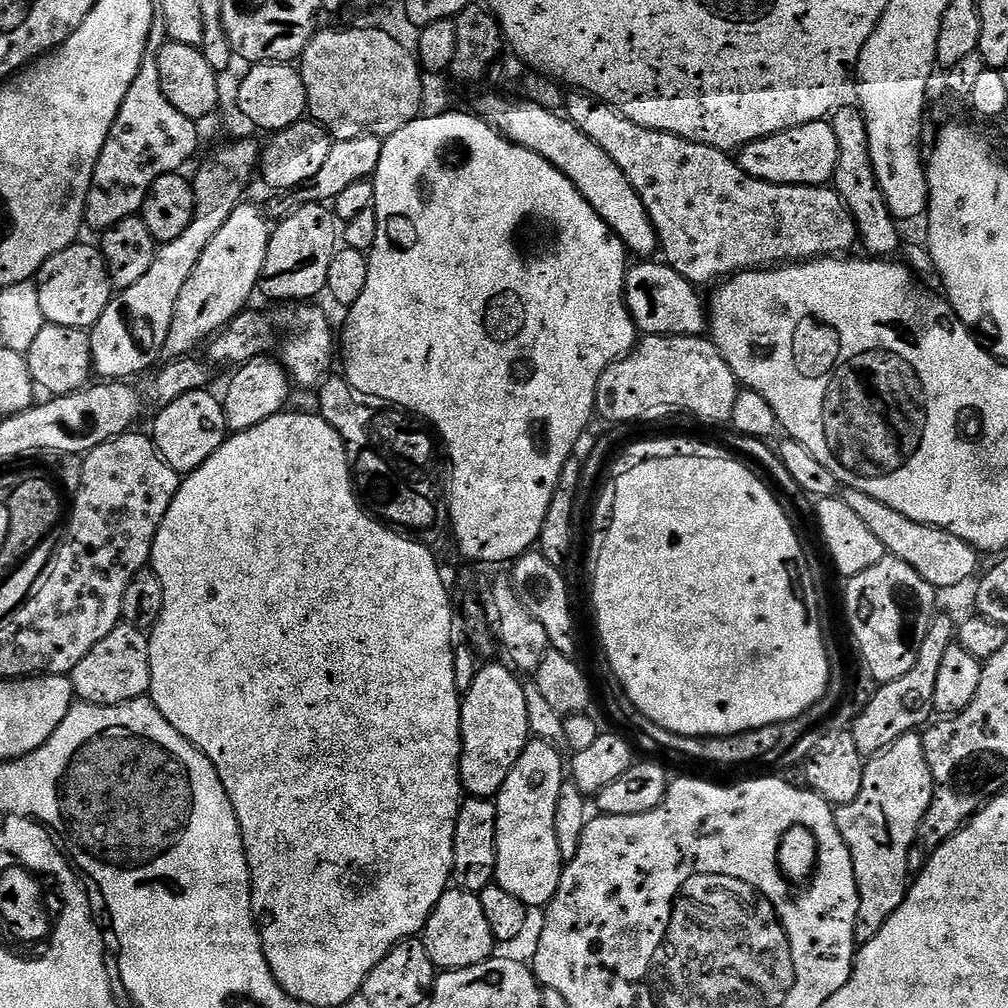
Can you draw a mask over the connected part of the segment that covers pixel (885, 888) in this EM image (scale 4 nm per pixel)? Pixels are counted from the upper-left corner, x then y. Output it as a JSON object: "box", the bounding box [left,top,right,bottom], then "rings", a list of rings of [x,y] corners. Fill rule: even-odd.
{"box":[835,731,932,945],"rings":[[[919,731],[902,734],[898,742],[894,742],[886,750],[871,757],[864,765],[862,774],[862,790],[858,790],[858,798],[854,802],[839,805],[835,809],[836,825],[850,850],[850,858],[854,862],[854,878],[858,886],[858,918],[854,922],[854,934],[857,945],[870,942],[882,926],[902,906],[908,893],[910,872],[908,876],[908,855],[912,852],[912,843],[917,843],[920,835],[920,823],[926,810],[932,805],[932,775],[930,762],[926,762],[924,737]]]}

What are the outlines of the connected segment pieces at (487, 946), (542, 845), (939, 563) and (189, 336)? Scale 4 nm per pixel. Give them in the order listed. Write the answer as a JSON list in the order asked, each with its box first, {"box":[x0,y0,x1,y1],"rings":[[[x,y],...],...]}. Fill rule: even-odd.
[{"box":[422,886,497,970],"rings":[[[455,886],[445,890],[440,901],[434,906],[424,927],[422,939],[426,954],[430,954],[430,962],[437,970],[481,964],[492,959],[497,947],[494,934],[490,930],[490,922],[486,922],[486,914],[482,914],[479,895]]]},{"box":[494,739,566,910],"rings":[[[529,739],[518,762],[514,762],[514,770],[510,770],[510,778],[494,798],[498,814],[494,883],[530,910],[547,909],[566,863],[558,850],[558,834],[554,834],[554,810],[558,810],[558,794],[566,782],[566,760],[560,753],[561,749],[553,744]]]},{"box":[842,488,978,588],"rings":[[[844,488],[842,498],[846,506],[850,506],[850,510],[854,510],[862,522],[866,522],[866,527],[878,537],[878,542],[882,542],[885,553],[906,562],[906,566],[914,566],[914,570],[918,570],[918,574],[922,574],[922,578],[926,578],[932,588],[964,586],[972,575],[977,575],[978,553],[969,544],[962,542],[962,538],[954,538],[954,534],[941,528],[914,522],[914,518],[906,518],[906,514],[890,510],[886,502],[878,502],[878,498],[862,494],[862,490]]]},{"box":[164,202,270,360],"rings":[[[241,202],[230,214],[230,219],[214,234],[210,246],[202,250],[198,266],[190,274],[182,294],[174,306],[174,322],[170,322],[170,334],[166,338],[164,356],[168,360],[179,360],[195,353],[196,347],[221,332],[232,319],[249,307],[248,299],[257,295],[262,262],[266,262],[270,223],[256,204]]]}]

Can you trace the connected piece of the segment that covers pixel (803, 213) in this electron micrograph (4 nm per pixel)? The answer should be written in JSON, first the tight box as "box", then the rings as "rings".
{"box":[567,90,857,285],"rings":[[[579,90],[567,94],[568,119],[578,126],[578,130],[582,130],[582,134],[586,134],[586,138],[598,142],[598,146],[602,146],[602,150],[606,150],[606,154],[618,162],[618,170],[630,178],[630,186],[634,186],[638,198],[642,198],[642,206],[646,206],[650,214],[663,263],[678,270],[678,274],[682,274],[682,278],[691,284],[715,285],[738,272],[767,270],[789,262],[836,258],[851,253],[848,251],[857,247],[856,224],[835,187],[771,184],[747,176],[739,163],[721,148],[711,148],[693,140],[684,140],[681,136],[672,136],[668,132],[655,132],[638,126],[598,97]]]}

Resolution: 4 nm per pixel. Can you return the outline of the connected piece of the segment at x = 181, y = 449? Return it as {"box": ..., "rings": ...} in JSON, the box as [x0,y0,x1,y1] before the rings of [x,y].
{"box":[152,390,230,474],"rings":[[[201,390],[182,394],[182,398],[163,405],[152,424],[152,441],[156,444],[162,459],[175,472],[187,474],[198,470],[202,462],[206,462],[210,454],[222,447],[230,435],[221,397],[211,396],[210,393],[211,391]]]}

